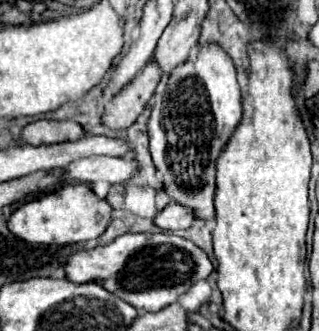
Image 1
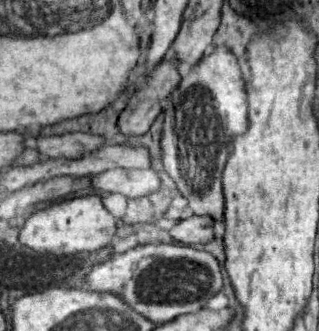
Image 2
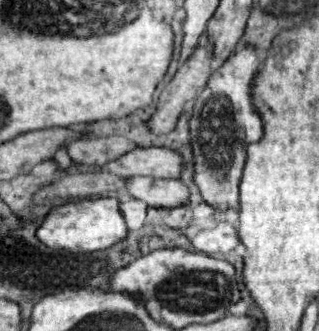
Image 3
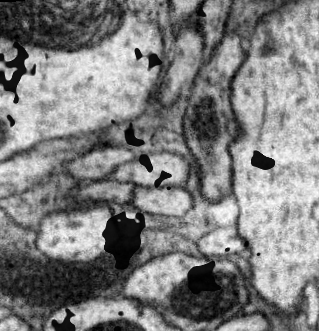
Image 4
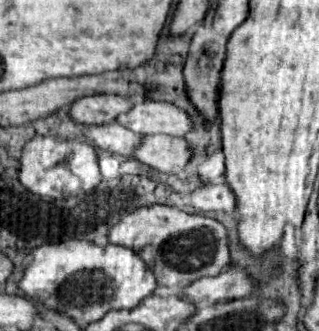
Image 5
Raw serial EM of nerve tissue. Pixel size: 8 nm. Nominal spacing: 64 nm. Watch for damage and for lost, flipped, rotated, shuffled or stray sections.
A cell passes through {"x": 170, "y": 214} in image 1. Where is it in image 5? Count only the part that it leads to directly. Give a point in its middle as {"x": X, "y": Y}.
{"x": 208, "y": 198}

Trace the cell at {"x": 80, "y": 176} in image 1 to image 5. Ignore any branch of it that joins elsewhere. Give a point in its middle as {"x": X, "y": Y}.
{"x": 164, "y": 153}

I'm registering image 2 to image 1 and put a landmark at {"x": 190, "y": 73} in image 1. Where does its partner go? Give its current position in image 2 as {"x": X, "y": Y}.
{"x": 199, "y": 86}

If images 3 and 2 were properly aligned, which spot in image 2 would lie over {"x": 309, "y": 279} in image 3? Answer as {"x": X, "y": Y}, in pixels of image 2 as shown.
{"x": 296, "y": 264}

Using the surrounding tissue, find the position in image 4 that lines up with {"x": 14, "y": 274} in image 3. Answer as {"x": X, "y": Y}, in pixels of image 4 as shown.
{"x": 14, "y": 292}

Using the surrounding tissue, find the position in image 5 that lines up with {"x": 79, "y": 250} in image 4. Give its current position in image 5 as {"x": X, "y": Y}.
{"x": 61, "y": 191}

